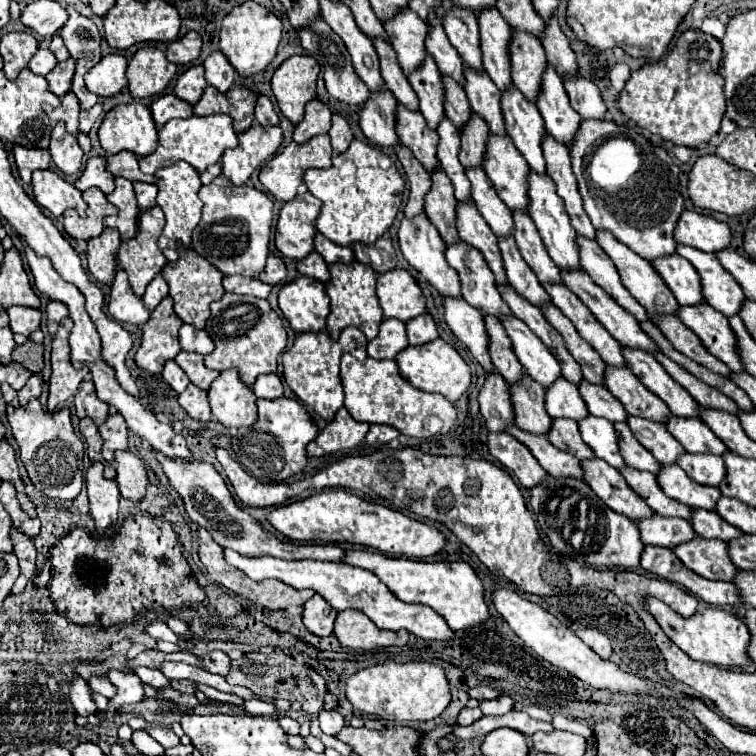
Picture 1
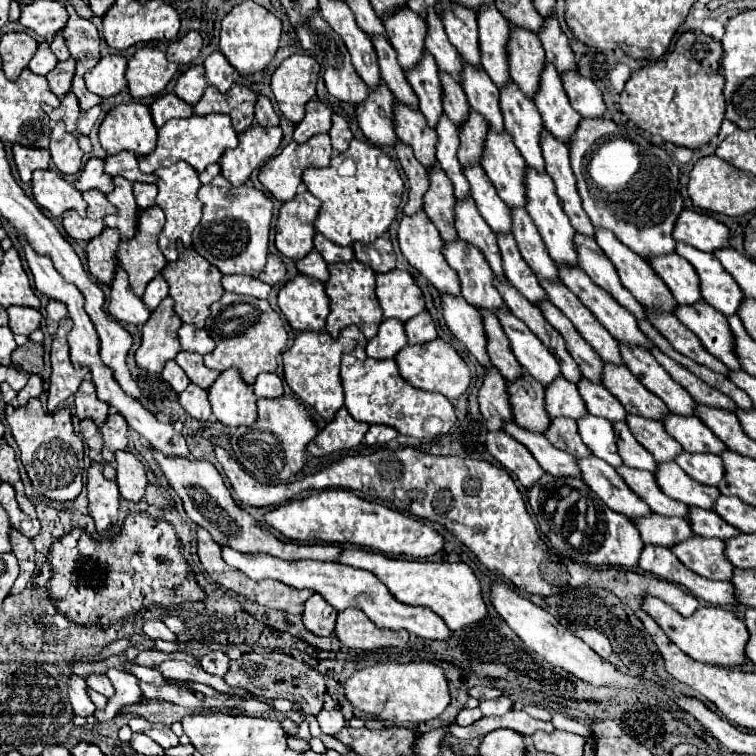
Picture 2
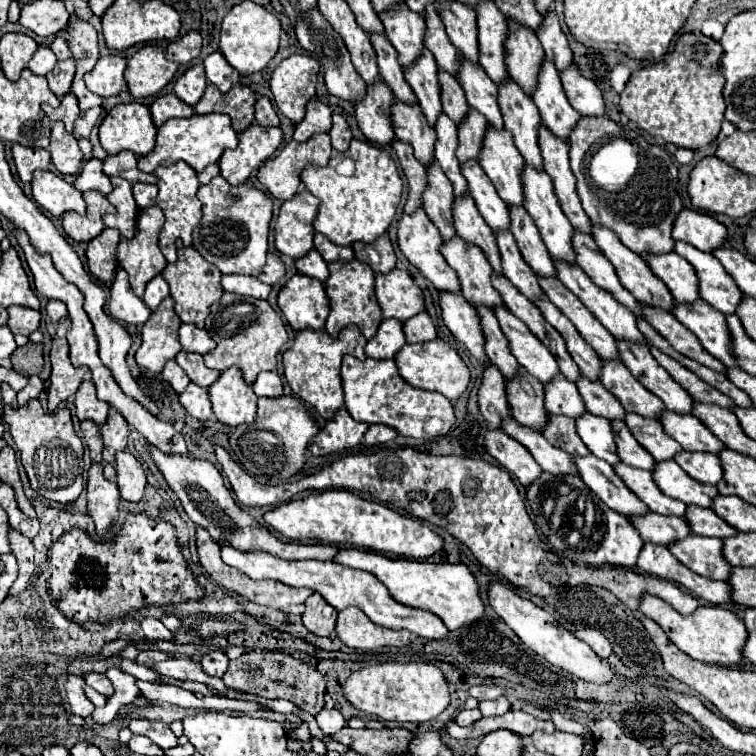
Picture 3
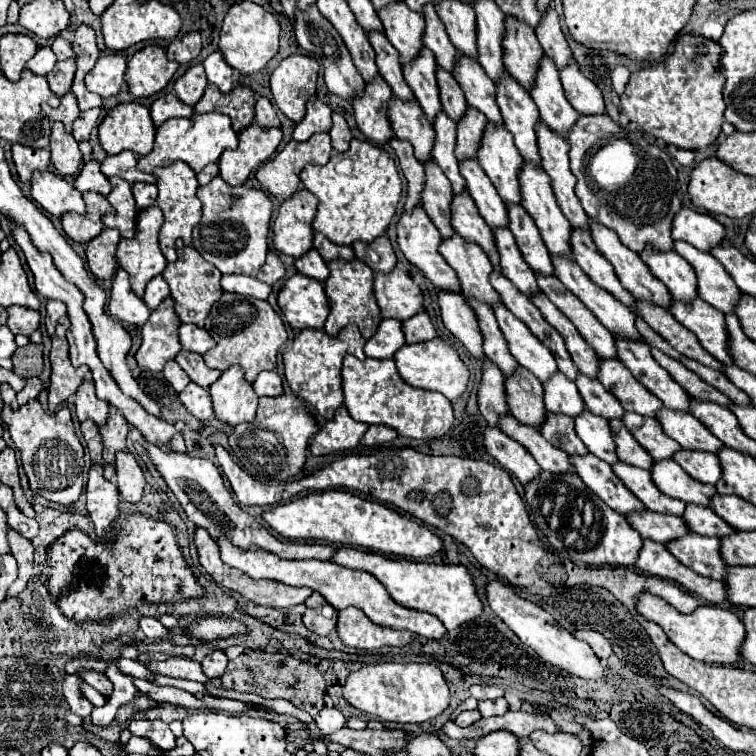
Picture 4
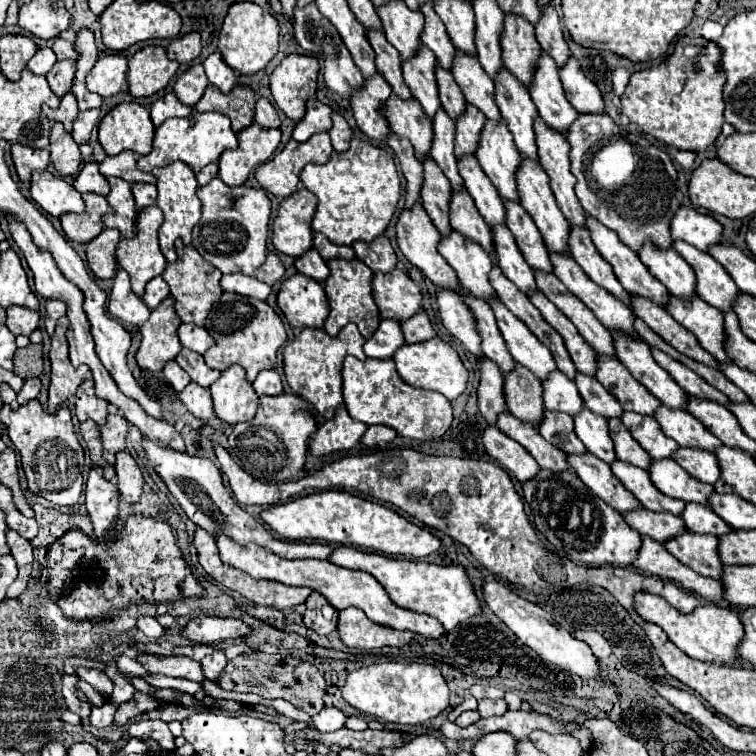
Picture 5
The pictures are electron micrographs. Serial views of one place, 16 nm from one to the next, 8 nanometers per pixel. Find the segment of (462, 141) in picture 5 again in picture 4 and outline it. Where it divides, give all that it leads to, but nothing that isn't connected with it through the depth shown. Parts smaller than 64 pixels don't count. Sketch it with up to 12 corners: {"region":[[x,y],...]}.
{"region":[[468,108],[458,122],[456,158],[476,158],[486,116]]}

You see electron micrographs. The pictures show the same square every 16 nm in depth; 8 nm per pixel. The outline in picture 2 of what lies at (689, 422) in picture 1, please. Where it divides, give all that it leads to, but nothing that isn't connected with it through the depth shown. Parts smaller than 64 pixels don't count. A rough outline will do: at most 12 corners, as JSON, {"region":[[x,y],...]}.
{"region":[[668,414],[664,426],[686,452],[720,456],[724,442],[700,418]]}

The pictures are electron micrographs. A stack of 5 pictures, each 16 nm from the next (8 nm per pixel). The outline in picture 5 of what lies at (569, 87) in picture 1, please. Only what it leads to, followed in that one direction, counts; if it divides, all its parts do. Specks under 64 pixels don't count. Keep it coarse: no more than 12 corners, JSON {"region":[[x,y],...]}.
{"region":[[574,58],[560,68],[568,102],[580,114],[602,114],[598,86]]}

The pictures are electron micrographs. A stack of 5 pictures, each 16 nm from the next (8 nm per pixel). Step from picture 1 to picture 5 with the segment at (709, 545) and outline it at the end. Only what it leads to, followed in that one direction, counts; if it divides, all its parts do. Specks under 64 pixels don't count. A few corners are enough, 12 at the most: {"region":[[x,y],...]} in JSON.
{"region":[[686,532],[664,546],[694,572],[722,580],[716,536]]}

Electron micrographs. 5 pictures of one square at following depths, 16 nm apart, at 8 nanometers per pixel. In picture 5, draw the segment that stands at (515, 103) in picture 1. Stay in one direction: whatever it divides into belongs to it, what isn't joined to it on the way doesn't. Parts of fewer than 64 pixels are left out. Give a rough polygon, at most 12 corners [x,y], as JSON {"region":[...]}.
{"region":[[508,70],[496,80],[496,104],[520,154],[538,162],[538,110]]}

